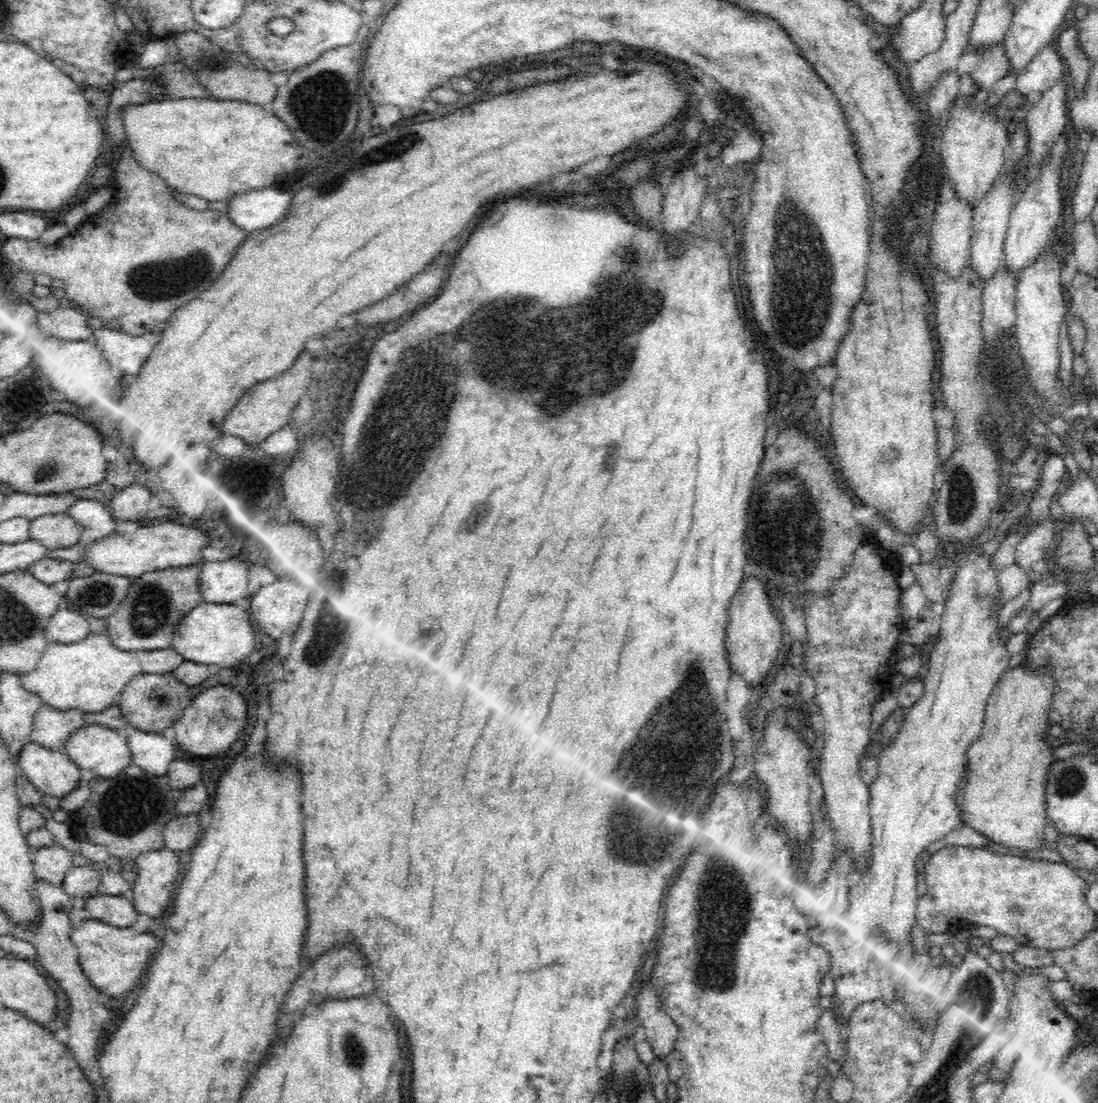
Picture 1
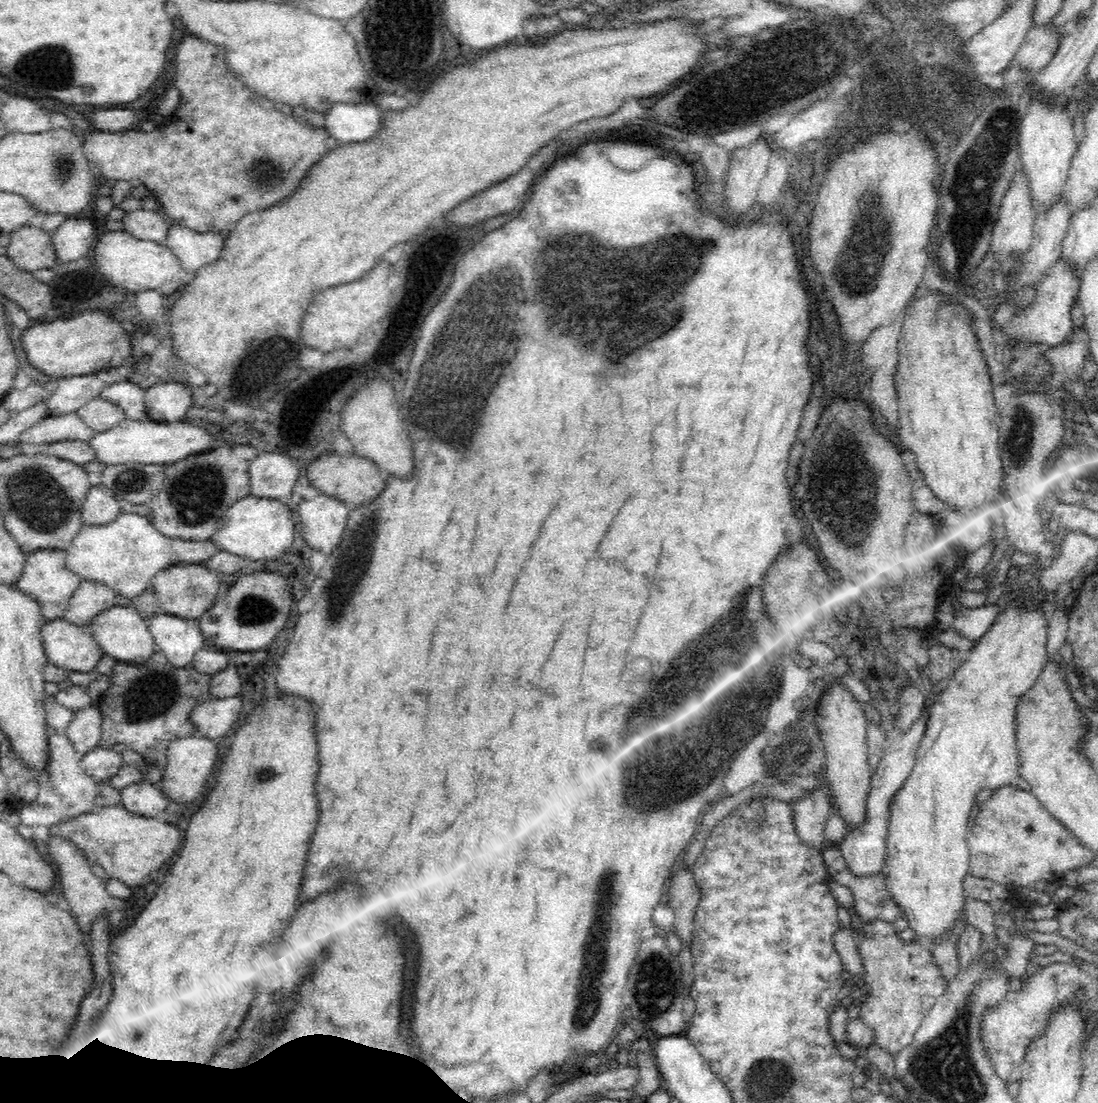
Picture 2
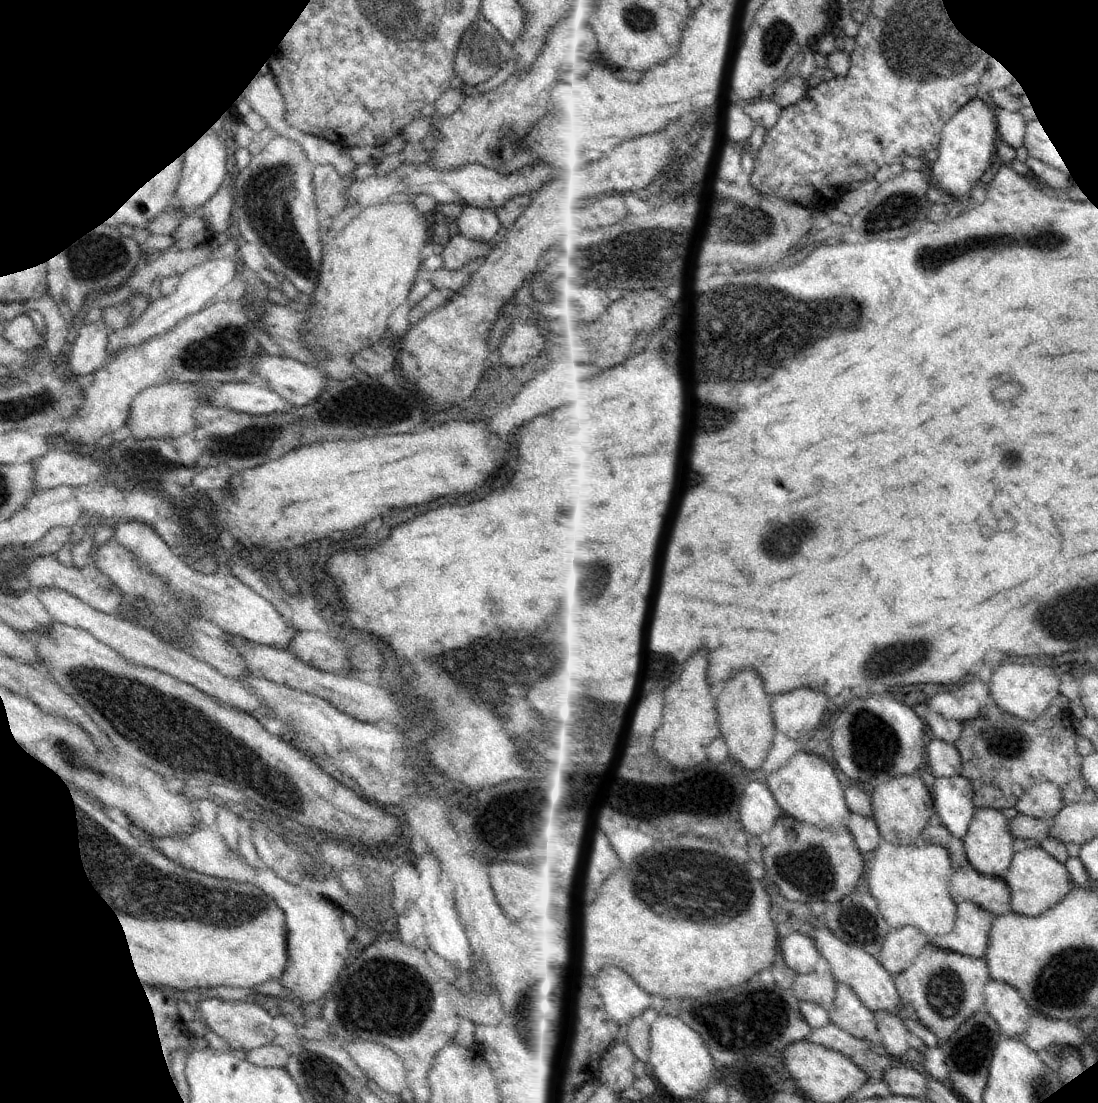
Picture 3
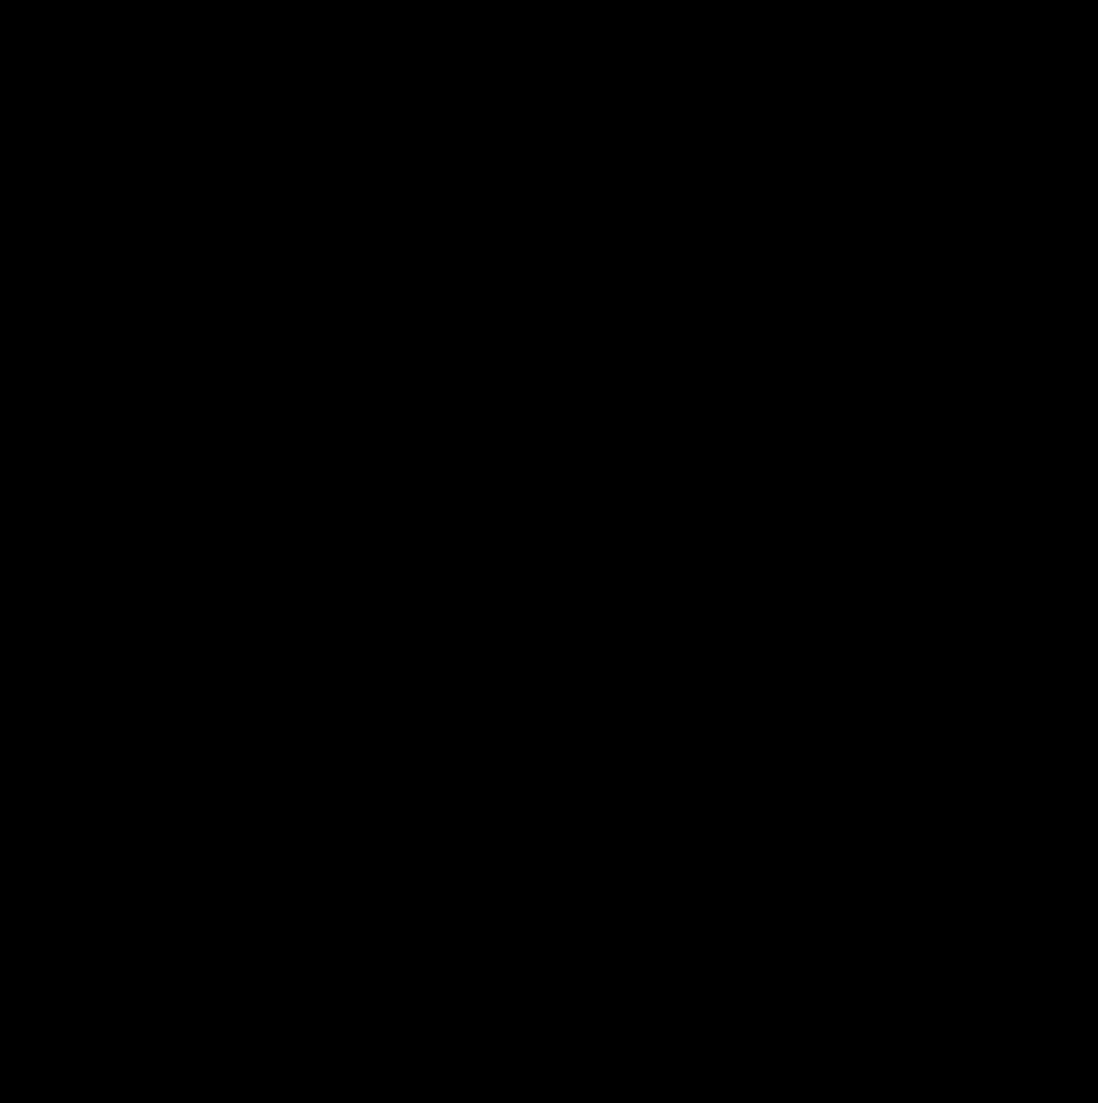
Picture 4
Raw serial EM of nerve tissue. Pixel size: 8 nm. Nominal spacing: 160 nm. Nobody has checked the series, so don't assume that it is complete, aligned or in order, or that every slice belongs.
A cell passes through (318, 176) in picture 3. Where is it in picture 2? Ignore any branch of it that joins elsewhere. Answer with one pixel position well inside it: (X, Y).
(1068, 517)

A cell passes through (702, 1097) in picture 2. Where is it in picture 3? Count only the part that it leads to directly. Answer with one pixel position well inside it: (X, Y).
(967, 149)

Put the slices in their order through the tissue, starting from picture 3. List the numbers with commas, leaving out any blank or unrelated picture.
3, 2, 1

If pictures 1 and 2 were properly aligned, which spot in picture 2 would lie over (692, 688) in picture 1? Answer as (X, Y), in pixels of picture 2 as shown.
(737, 619)

